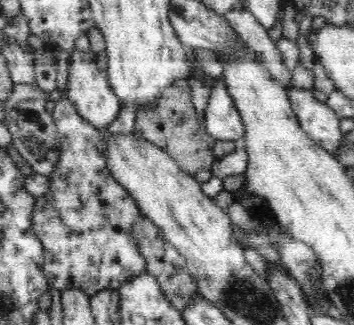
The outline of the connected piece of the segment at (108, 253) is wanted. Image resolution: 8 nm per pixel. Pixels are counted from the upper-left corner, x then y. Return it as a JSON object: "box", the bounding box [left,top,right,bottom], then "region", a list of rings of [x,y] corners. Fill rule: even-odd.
{"box":[32,96,146,297],"region":[[[65,96],[56,101],[51,114],[59,132],[61,154],[55,171],[49,175],[50,190],[36,198],[32,213],[33,231],[43,247],[42,269],[50,287],[60,291],[70,287],[79,288],[91,297],[104,289],[117,290],[134,275],[146,272],[145,256],[141,254],[139,244],[131,234],[131,227],[142,215],[140,207],[107,168],[103,130],[98,130],[83,119],[77,113],[73,102]]]}

